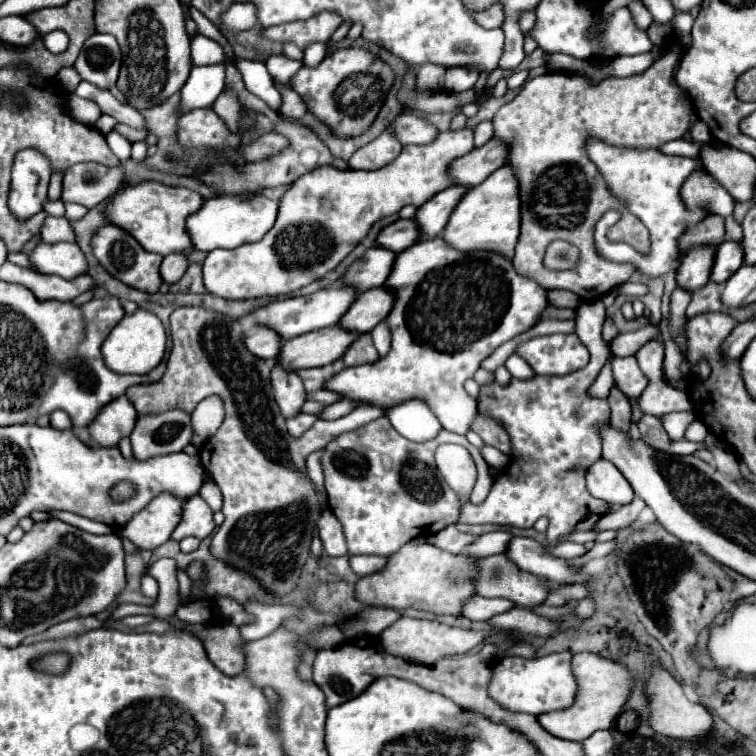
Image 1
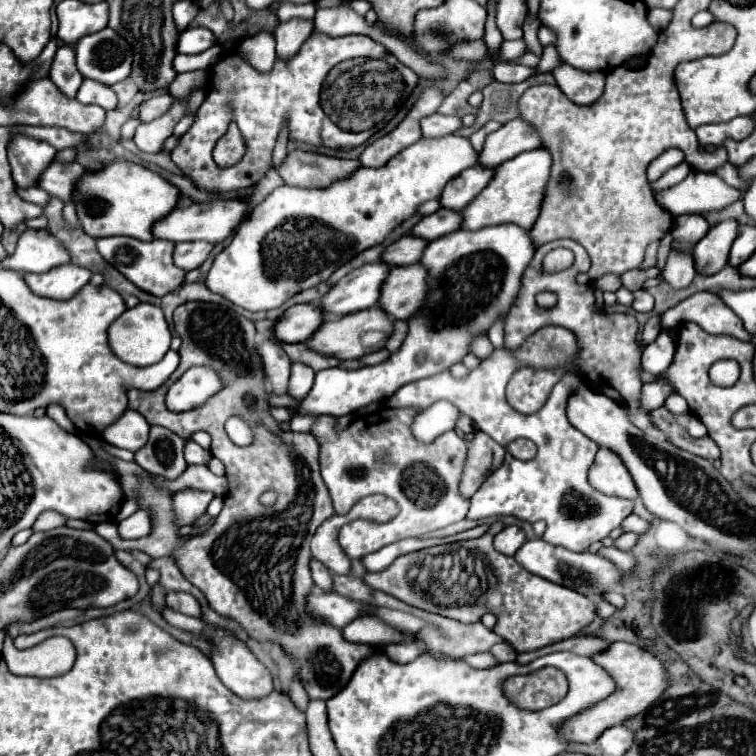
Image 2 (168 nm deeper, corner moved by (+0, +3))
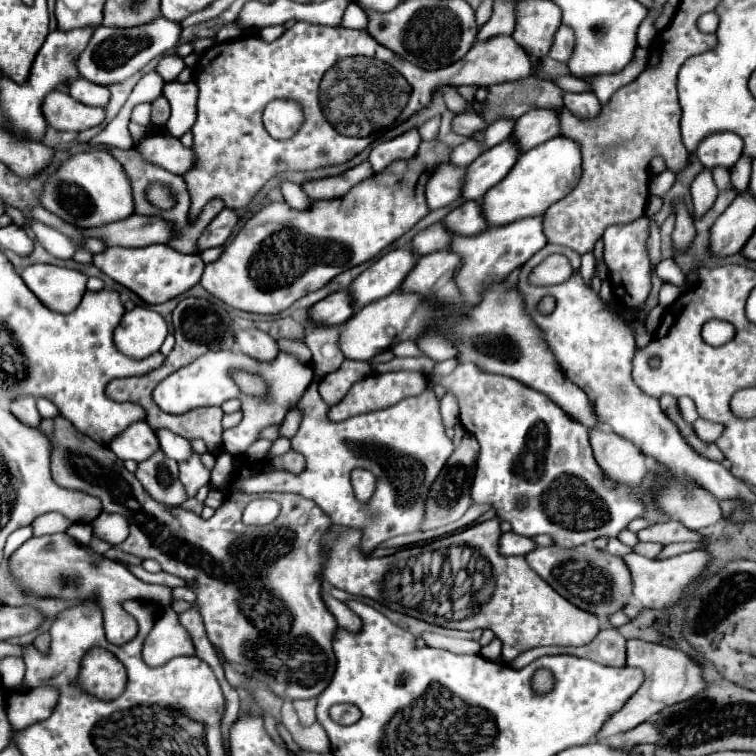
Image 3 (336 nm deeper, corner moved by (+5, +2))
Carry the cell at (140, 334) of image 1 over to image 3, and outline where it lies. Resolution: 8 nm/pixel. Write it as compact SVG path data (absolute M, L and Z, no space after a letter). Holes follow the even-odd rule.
M135 307L127 311L117 329L113 331L115 347L131 359L145 359L157 353L165 337L165 319L149 307Z

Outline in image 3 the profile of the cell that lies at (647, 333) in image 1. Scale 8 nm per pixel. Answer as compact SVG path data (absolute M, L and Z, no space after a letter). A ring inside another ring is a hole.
M711 319L703 325L701 335L703 335L703 341L707 341L709 345L723 345L735 337L735 327L727 321Z

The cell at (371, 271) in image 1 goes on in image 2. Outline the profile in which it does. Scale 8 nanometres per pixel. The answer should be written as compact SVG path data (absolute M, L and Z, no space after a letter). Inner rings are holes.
M404 236L404 238L400 238L398 242L394 242L392 246L386 248L386 252L382 254L382 260L392 264L392 266L414 264L414 262L420 262L422 250L426 250L426 240L424 238Z

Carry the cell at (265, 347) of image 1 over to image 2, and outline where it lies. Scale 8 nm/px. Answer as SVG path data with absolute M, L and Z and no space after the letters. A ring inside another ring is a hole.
M298 304L292 306L284 312L284 316L278 320L274 334L278 342L286 344L296 344L296 342L306 342L314 330L326 320L326 314L318 310L318 304Z

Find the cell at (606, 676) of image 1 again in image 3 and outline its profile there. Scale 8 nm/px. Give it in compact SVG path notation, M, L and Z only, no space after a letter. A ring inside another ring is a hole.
M631 639L631 641L627 641L627 663L625 665L641 669L645 679L643 679L639 691L633 693L619 711L615 711L613 715L607 717L607 721L603 723L599 733L595 735L595 741L601 741L603 737L609 737L609 735L629 731L629 729L637 727L639 723L647 721L651 715L655 715L663 707L685 701L685 699L691 699L705 689L699 665L693 663L685 653L681 653L677 649L669 649L669 647L663 647L663 645Z

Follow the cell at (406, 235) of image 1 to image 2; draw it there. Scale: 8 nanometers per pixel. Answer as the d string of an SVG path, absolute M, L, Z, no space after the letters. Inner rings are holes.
M440 208L438 212L424 216L410 234L426 238L426 240L434 240L440 238L442 234L450 234L454 230L460 230L462 224L462 212L456 210L448 210L448 208Z

